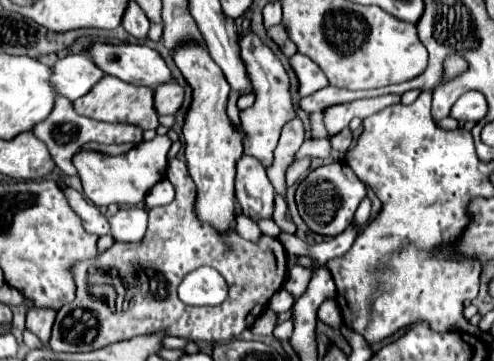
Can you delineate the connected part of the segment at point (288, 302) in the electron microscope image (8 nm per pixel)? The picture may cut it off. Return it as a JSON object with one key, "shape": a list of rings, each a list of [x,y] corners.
{"shape":[[[283,287],[283,289],[279,289],[279,291],[271,297],[269,307],[271,307],[273,311],[277,311],[277,313],[283,313],[283,311],[289,311],[289,309],[293,307],[293,303],[295,303],[295,297]]]}

